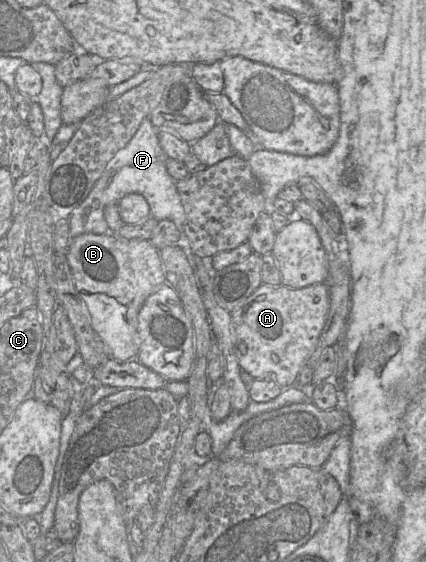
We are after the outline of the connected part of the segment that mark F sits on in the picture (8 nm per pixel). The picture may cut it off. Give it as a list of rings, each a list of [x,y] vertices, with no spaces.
[[[146,117],[128,144],[108,162],[89,195],[72,211],[68,218],[71,239],[85,233],[110,233],[104,218],[105,206],[118,204],[120,199],[127,194],[138,193],[147,200],[150,206],[150,214],[154,219],[157,221],[167,219],[174,222],[181,232],[176,245],[181,247],[185,254],[191,255],[189,240],[184,233],[184,207],[176,187],[176,181],[167,172],[166,161],[168,157],[160,147],[158,131],[159,129],[153,125],[150,118]]]

